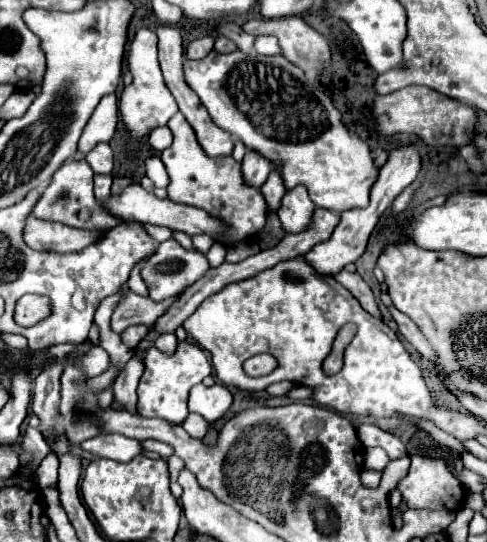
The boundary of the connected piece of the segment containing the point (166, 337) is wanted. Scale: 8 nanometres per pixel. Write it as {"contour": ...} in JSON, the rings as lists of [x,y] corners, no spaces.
{"contour":[[[162,334],[154,344],[158,346],[158,350],[160,350],[160,352],[174,354],[174,348],[178,346],[178,340],[176,340],[176,336],[174,336],[174,334]]]}

